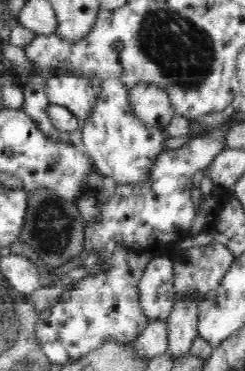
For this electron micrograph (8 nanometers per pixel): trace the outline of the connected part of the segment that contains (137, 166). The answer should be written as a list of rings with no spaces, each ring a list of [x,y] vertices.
[[[117,78],[102,80],[102,89],[97,96],[96,104],[84,121],[81,132],[83,143],[95,166],[104,175],[111,176],[117,186],[143,188],[153,174],[153,166],[159,156],[167,152],[163,146],[165,133],[158,127],[151,127],[139,120],[132,110],[129,86]]]

